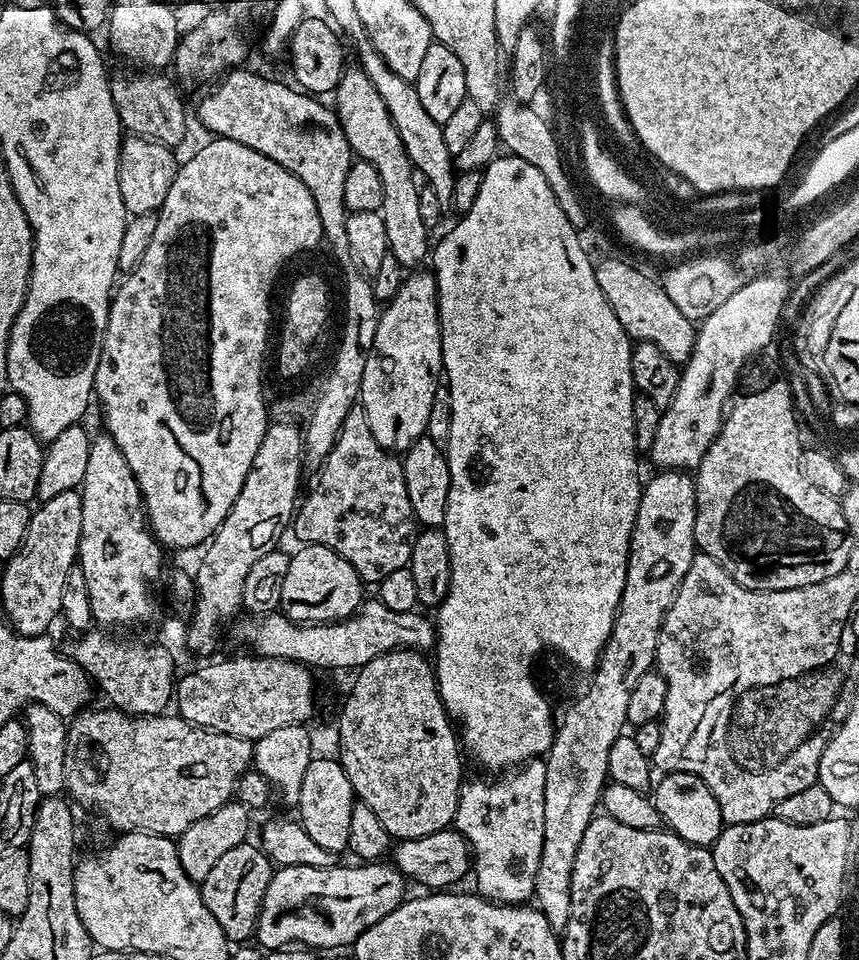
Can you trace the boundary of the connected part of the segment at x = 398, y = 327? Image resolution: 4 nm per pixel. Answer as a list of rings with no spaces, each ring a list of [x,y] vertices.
[[[416,270],[405,275],[401,286],[392,300],[383,305],[378,322],[378,330],[374,334],[374,346],[366,358],[366,371],[362,374],[362,390],[358,401],[359,407],[363,408],[366,414],[366,422],[370,426],[370,434],[374,434],[374,439],[378,441],[378,446],[382,446],[387,452],[393,454],[403,454],[407,452],[409,446],[420,439],[428,431],[428,419],[430,418],[430,406],[434,406],[434,394],[442,384],[442,373],[444,363],[442,362],[442,342],[440,341],[440,311],[438,310],[438,298],[436,297],[436,277],[431,271]]]

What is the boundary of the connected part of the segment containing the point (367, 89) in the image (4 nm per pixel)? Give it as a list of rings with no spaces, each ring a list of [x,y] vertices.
[[[359,66],[345,67],[336,87],[334,99],[336,99],[334,111],[346,134],[346,142],[350,142],[353,153],[359,159],[370,162],[370,166],[378,170],[378,178],[382,178],[382,206],[379,213],[382,222],[386,222],[389,253],[396,257],[404,270],[412,270],[423,265],[420,263],[423,260],[425,263],[430,252],[430,240],[428,244],[430,230],[426,222],[422,222],[418,211],[420,188],[417,177],[406,154],[406,146],[402,146],[402,138],[398,138],[398,130],[386,110],[386,104],[379,97],[378,90],[374,90],[374,82],[366,78],[366,74]]]

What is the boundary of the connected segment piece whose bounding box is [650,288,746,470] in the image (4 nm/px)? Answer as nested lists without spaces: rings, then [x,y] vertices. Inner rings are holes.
[[[740,288],[714,310],[705,320],[699,321],[696,329],[696,341],[694,350],[690,358],[680,368],[680,381],[678,390],[670,402],[668,408],[663,409],[660,413],[658,422],[658,434],[654,434],[652,451],[650,459],[657,465],[660,470],[695,470],[699,468],[706,450],[715,442],[720,434],[720,426],[724,422],[726,409],[737,391],[736,379],[739,378],[740,372],[744,372],[746,365],[740,361]]]

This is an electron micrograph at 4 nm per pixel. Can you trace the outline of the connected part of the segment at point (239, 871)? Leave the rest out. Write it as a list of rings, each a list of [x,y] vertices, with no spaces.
[[[245,842],[229,850],[199,885],[206,910],[214,914],[229,941],[244,942],[255,933],[262,898],[266,898],[266,886],[270,886],[273,871],[274,865],[267,854],[255,843]]]

